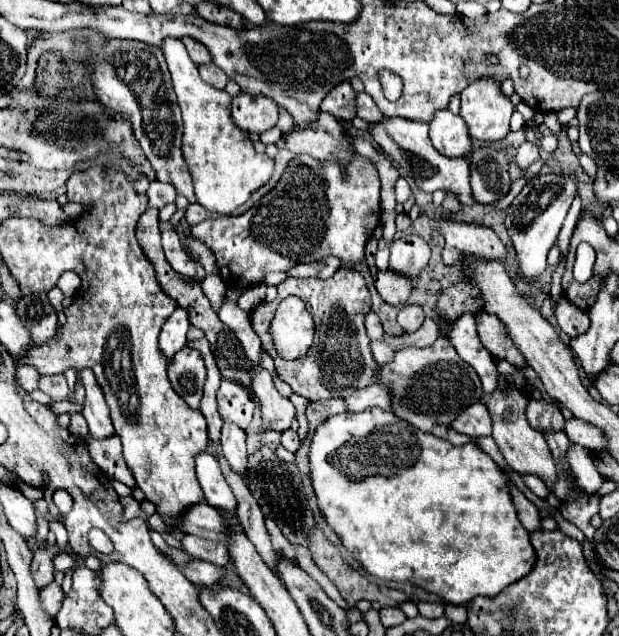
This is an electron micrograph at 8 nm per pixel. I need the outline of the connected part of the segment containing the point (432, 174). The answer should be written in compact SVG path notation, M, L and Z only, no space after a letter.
M383 117L379 123L369 123L369 135L379 145L379 149L411 177L419 189L433 193L437 189L447 189L459 195L463 205L471 205L471 187L469 187L469 161L465 157L445 157L441 155L427 135L427 123L417 123L403 117Z

